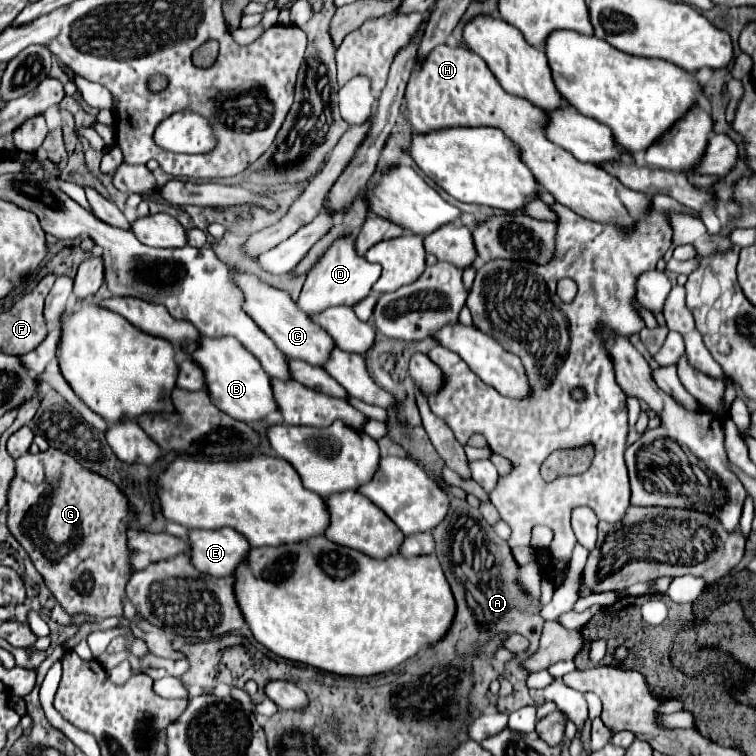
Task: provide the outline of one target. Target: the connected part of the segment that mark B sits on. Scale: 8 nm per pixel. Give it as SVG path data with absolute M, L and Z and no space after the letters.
M203 338L199 350L191 356L205 370L205 384L211 396L211 402L241 422L259 422L265 420L267 414L277 412L277 404L273 398L271 378L263 372L259 360L251 356L237 340L227 338Z

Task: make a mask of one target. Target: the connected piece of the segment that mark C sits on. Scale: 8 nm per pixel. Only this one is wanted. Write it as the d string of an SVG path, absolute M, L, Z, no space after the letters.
M233 274L233 280L245 292L245 312L259 324L259 328L263 328L263 332L287 358L303 360L311 366L323 366L331 358L335 340L331 340L331 336L327 336L327 332L323 332L323 328L319 328L319 324L315 324L305 312L301 312L287 292L271 288L249 274Z

